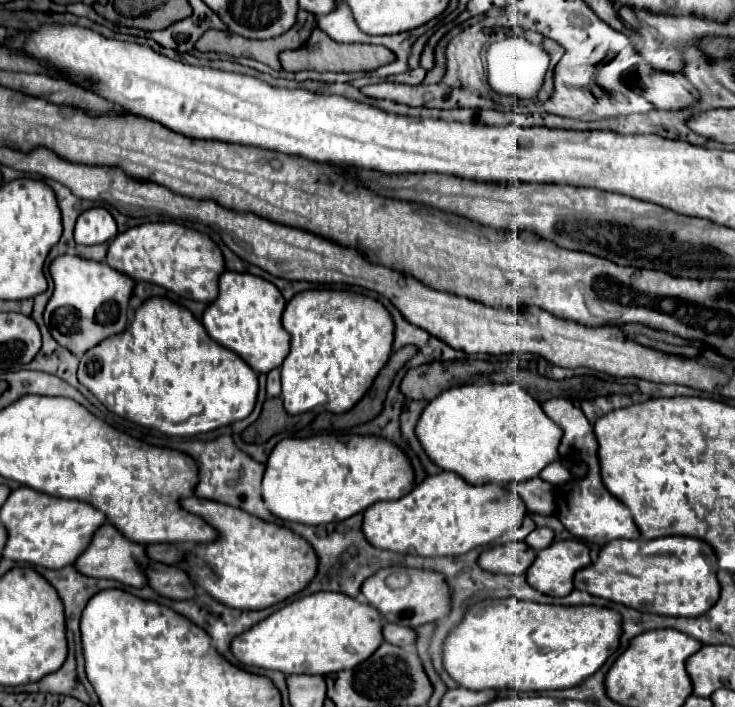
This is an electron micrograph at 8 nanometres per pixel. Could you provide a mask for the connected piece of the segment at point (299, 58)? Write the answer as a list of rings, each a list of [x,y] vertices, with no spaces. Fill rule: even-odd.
[[[316,28],[310,36],[310,40],[298,48],[298,50],[286,50],[280,54],[282,68],[286,72],[300,72],[300,70],[316,70],[316,72],[370,72],[384,64],[390,64],[396,60],[396,54],[384,46],[372,46],[372,44],[340,44],[334,42],[326,32],[320,32]]]

